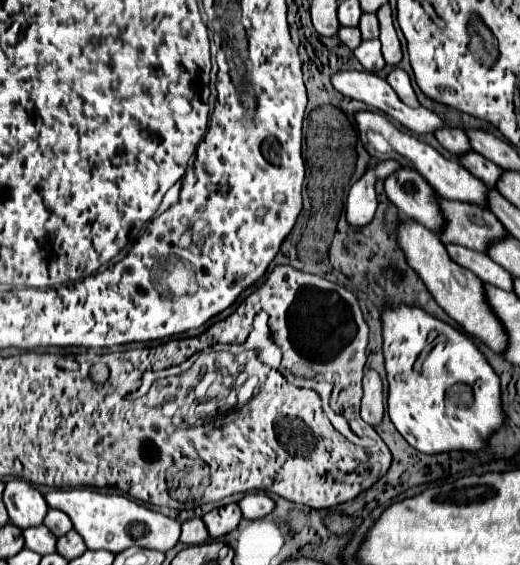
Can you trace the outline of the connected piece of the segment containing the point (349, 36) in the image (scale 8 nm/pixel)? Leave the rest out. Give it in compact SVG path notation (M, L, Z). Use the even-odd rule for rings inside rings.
M341 27L337 37L349 47L349 49L355 49L359 43L361 43L361 33L357 27Z

